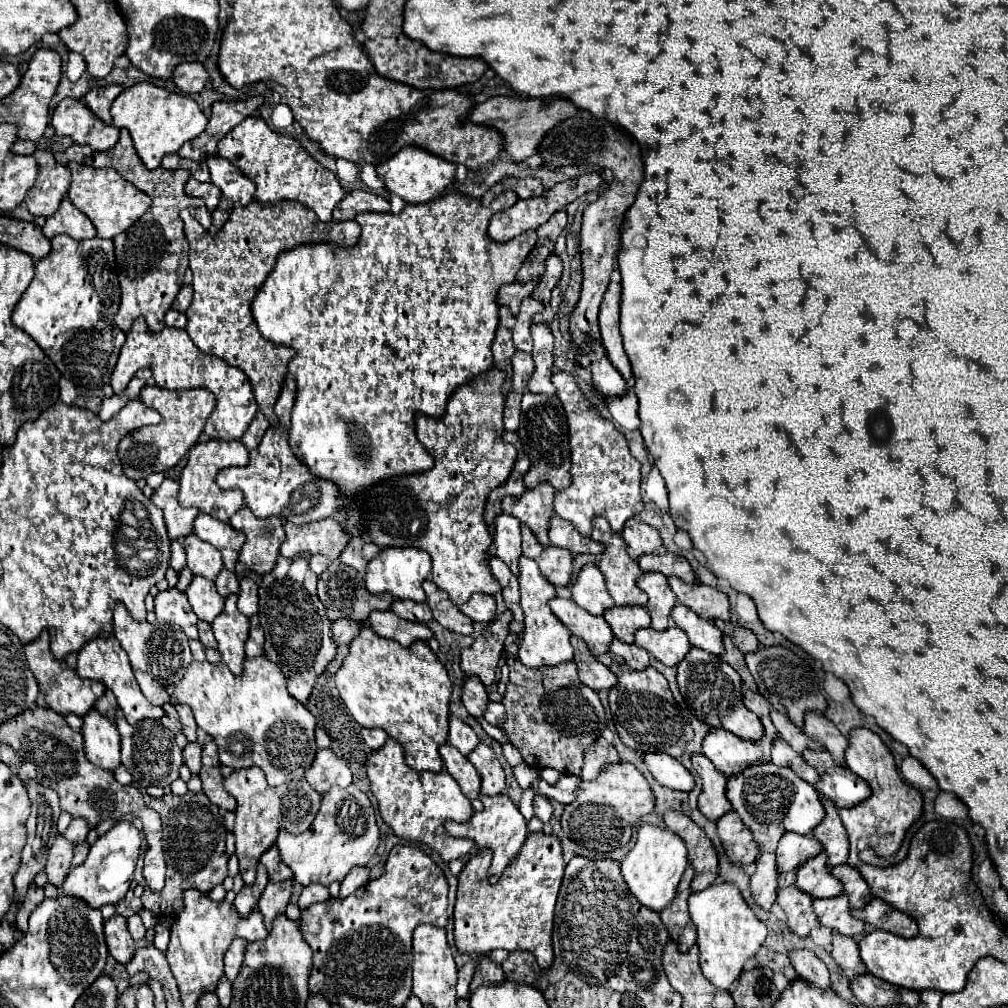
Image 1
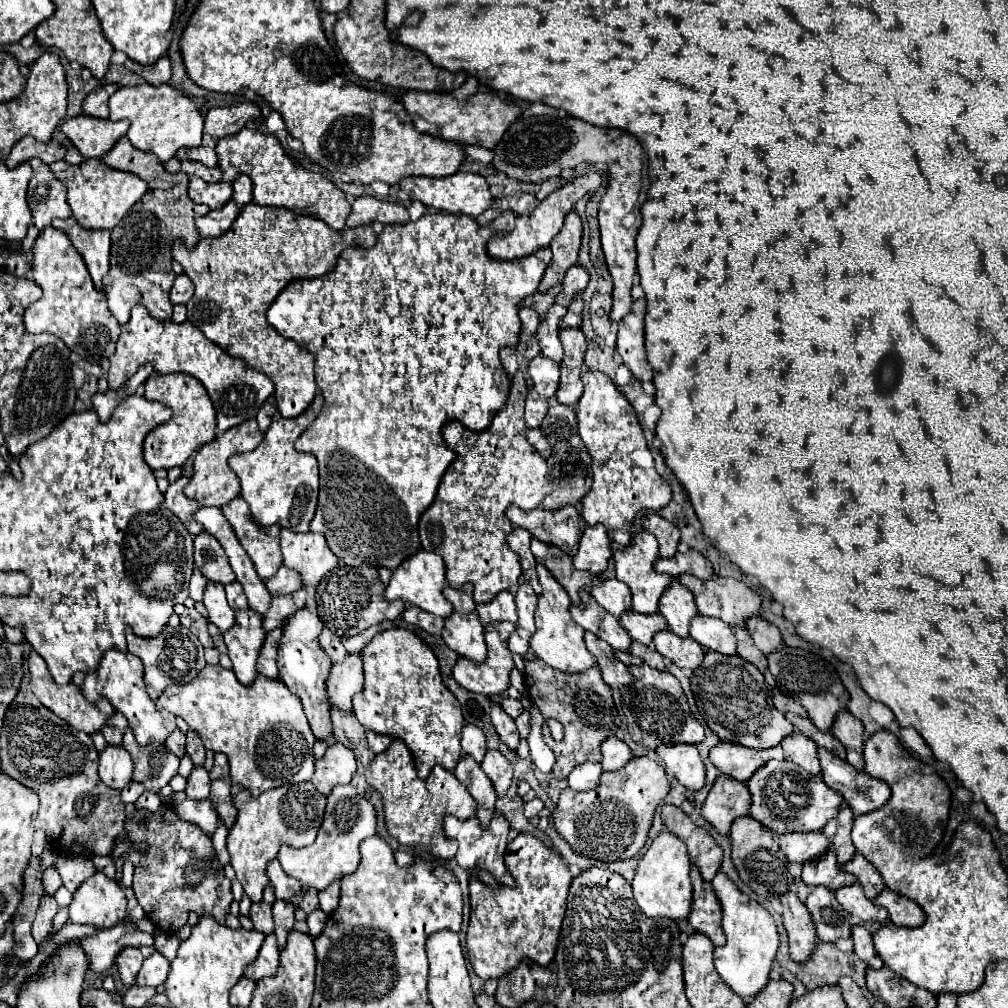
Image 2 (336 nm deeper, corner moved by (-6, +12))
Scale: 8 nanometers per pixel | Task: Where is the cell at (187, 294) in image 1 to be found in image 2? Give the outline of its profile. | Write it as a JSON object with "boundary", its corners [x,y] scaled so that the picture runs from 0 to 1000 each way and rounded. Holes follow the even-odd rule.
{"boundary":[[[183,272],[175,274],[173,284],[171,284],[171,288],[169,288],[169,298],[171,298],[171,302],[185,302],[185,300],[190,296],[190,292],[192,292],[192,282],[190,282],[190,278],[187,278],[187,274],[183,274]]]}

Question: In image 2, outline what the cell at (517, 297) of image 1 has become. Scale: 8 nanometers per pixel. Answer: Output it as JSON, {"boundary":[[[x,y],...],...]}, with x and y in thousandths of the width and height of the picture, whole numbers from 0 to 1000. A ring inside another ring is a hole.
{"boundary":[[[552,284],[552,286],[546,286],[546,288],[540,290],[540,292],[532,290],[530,294],[526,294],[526,298],[528,298],[528,302],[530,302],[530,308],[532,308],[538,315],[542,315],[544,306],[550,302],[550,296],[552,296],[556,290],[558,290],[558,284]]]}

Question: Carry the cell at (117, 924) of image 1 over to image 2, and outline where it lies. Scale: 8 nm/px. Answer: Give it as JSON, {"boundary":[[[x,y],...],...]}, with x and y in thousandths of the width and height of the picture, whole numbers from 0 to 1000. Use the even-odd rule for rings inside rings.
{"boundary":[[[123,940],[123,944],[119,944],[119,948],[115,950],[115,958],[117,958],[117,966],[123,978],[133,978],[135,976],[135,966],[141,958],[143,948],[139,946],[137,940]]]}

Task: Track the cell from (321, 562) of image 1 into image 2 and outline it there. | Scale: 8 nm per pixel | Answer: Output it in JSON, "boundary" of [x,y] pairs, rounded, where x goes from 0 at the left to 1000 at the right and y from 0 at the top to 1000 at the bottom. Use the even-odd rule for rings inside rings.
{"boundary":[[[280,562],[270,573],[262,577],[262,581],[270,591],[284,591],[298,585],[298,575],[294,575],[294,571],[290,571],[290,567]]]}

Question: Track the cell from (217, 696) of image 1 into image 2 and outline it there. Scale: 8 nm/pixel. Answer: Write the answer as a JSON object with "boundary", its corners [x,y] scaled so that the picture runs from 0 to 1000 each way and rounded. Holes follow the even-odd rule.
{"boundary":[[[206,659],[188,679],[167,681],[155,694],[155,700],[171,706],[173,710],[183,712],[188,724],[198,730],[204,744],[222,746],[226,750],[230,776],[248,784],[250,790],[258,790],[260,786],[282,778],[306,776],[312,768],[310,740],[313,732],[306,722],[298,692],[292,690],[286,683],[282,683],[282,677],[278,675],[266,675],[264,671],[256,671],[250,681],[240,681],[230,665]]]}

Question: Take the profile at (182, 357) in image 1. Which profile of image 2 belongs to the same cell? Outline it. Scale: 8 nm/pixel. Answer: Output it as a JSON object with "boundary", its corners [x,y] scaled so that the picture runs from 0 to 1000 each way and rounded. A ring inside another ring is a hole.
{"boundary":[[[133,304],[129,317],[121,323],[115,349],[109,355],[109,367],[107,367],[109,387],[119,385],[145,359],[149,359],[157,371],[183,369],[196,375],[206,387],[206,393],[212,401],[218,429],[232,425],[242,417],[254,415],[258,401],[262,401],[262,397],[272,389],[272,381],[264,371],[254,369],[242,357],[222,349],[216,341],[208,339],[188,319],[175,321],[171,317],[167,319],[153,317],[143,304]]]}

